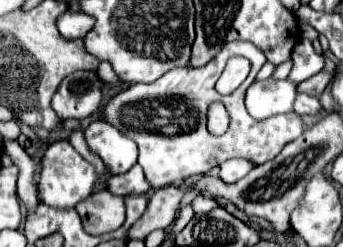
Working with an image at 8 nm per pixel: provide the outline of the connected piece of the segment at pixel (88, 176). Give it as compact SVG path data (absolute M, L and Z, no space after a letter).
M59 140L47 146L43 154L43 172L39 180L39 200L43 204L55 206L55 208L73 208L77 202L85 200L95 192L95 188L105 188L111 178L111 172L105 168L101 174L95 170L93 164L89 164L67 140Z

